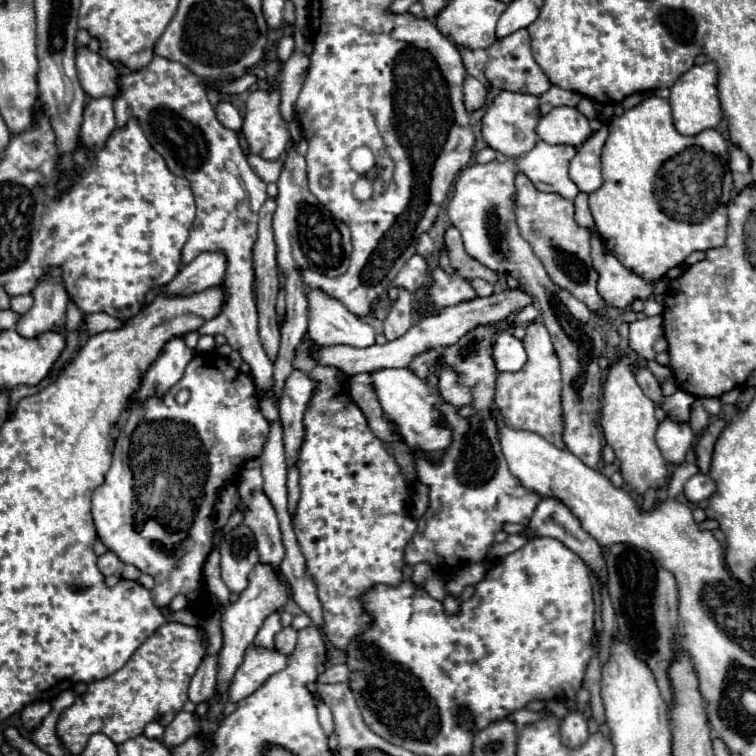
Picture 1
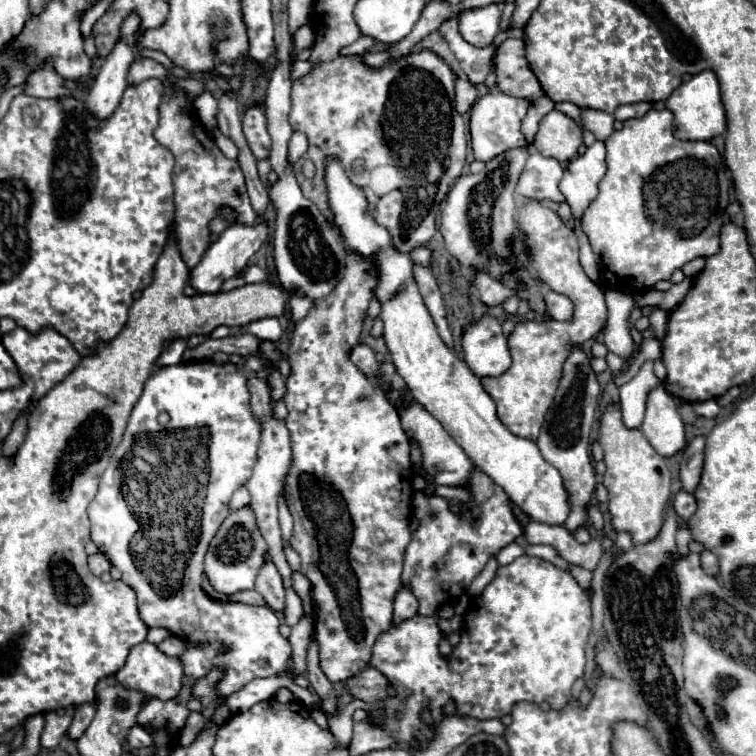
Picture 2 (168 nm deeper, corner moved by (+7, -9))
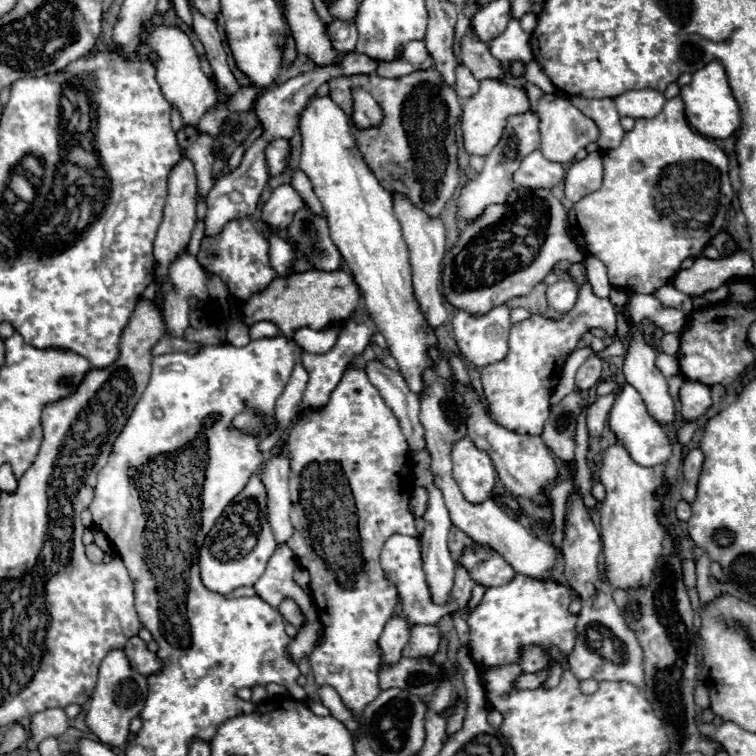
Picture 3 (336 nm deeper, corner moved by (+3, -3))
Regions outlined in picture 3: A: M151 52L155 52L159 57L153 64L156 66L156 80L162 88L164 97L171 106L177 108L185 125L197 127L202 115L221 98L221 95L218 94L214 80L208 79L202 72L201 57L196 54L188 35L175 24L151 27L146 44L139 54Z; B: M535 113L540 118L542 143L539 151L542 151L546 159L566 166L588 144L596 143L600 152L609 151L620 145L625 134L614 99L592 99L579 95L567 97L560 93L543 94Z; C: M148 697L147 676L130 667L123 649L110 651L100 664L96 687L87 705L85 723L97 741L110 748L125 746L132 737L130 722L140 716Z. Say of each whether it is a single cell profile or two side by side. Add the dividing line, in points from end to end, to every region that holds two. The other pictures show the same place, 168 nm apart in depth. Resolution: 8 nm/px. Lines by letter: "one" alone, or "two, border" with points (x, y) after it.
A: one
B: two, border (568, 97), (594, 123), (598, 132), (596, 142)
C: one

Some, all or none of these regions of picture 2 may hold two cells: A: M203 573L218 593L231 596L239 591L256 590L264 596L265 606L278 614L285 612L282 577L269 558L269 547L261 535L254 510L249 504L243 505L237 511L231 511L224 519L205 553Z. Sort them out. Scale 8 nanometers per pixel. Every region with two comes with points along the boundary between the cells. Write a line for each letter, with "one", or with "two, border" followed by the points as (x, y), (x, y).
A: two, border (269, 559), (259, 568), (254, 579), (255, 589)

